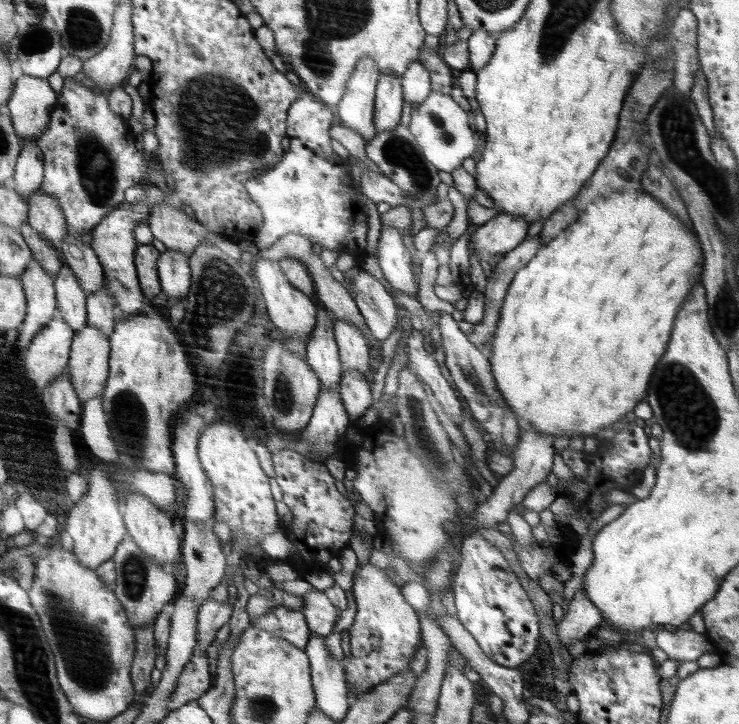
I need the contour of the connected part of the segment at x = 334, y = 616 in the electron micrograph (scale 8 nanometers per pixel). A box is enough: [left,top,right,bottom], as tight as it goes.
[300,586,341,637]

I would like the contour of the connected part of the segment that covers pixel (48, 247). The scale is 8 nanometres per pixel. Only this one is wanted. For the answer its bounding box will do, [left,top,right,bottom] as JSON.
[20,221,65,280]

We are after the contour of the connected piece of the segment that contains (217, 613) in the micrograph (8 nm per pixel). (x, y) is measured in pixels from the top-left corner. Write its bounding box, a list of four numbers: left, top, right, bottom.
[198,599,234,647]

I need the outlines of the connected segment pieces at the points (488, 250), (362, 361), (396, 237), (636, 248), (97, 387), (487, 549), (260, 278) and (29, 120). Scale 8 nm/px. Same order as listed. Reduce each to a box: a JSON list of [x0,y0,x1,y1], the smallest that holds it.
[[468,214,530,261],[334,319,370,374],[377,226,420,296],[488,190,705,438],[70,325,113,402],[451,532,540,668],[252,256,317,342],[9,74,59,144]]

